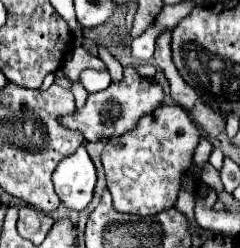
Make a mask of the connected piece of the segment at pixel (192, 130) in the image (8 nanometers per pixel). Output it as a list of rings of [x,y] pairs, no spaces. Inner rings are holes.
[[[164,104],[156,114],[142,118],[132,134],[110,138],[102,152],[102,164],[114,208],[136,216],[156,216],[172,208],[182,190],[182,176],[192,166],[192,154],[198,142],[198,128],[188,118],[188,112],[176,104]]]

